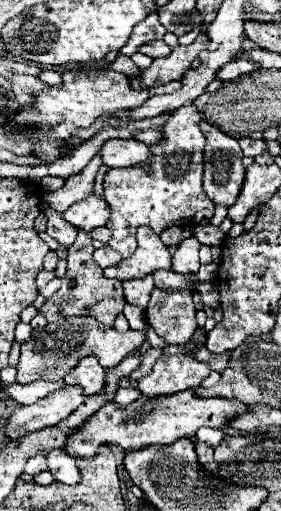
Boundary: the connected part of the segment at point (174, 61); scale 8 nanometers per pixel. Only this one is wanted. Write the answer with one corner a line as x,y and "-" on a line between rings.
199,34
193,44
173,48
167,58
155,58
149,68
137,70
137,74
129,78
131,88
145,90
145,88
167,84
171,80
181,80
183,72
191,68
191,62
199,56
199,52
205,46
207,46
207,34

